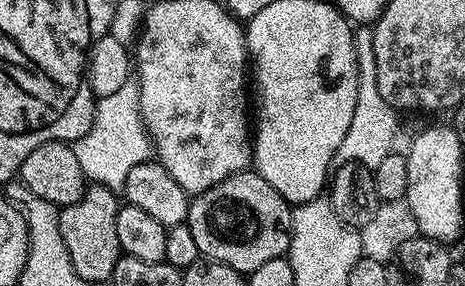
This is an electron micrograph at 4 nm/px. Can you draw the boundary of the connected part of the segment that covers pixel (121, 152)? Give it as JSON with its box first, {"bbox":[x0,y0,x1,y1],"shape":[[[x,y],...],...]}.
{"bbox":[72,84,151,180],"shape":[[[130,84],[124,90],[115,92],[111,96],[100,99],[96,103],[93,115],[93,125],[82,138],[76,139],[72,143],[75,152],[75,160],[79,160],[79,168],[86,172],[93,170],[117,170],[117,178],[123,180],[135,164],[143,164],[151,158],[151,139],[145,129],[145,123],[141,120],[141,111],[137,105],[137,95],[139,93],[136,85]]]}

